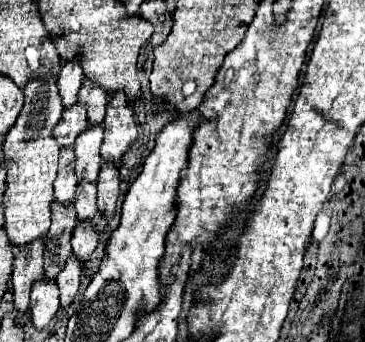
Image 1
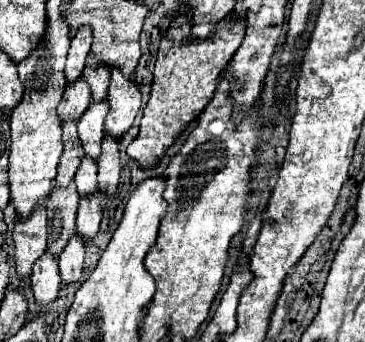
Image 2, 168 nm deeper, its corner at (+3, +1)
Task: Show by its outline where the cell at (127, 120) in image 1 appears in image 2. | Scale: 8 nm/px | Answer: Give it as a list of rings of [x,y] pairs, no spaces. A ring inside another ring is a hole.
[[[112,69],[112,81],[108,89],[110,111],[106,115],[106,133],[120,139],[134,123],[134,117],[142,105],[142,93],[132,77],[124,77],[120,69]]]

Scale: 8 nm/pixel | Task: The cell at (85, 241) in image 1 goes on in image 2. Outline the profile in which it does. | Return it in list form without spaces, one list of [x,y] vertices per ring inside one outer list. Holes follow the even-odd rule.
[[[98,191],[90,197],[80,199],[76,233],[80,233],[84,239],[92,239],[98,233],[98,227],[102,221],[102,205],[100,203],[102,203],[102,195]]]

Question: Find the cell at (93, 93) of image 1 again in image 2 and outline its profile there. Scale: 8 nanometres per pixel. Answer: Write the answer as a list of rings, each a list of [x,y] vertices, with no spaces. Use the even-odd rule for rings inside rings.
[[[92,53],[86,59],[82,79],[90,85],[94,101],[102,101],[106,97],[106,89],[110,83],[110,71],[106,69],[106,65],[102,65],[102,61],[98,61],[98,57],[92,57]]]

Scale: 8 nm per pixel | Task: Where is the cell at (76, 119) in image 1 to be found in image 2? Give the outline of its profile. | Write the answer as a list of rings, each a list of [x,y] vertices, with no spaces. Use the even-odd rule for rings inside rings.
[[[74,81],[74,83],[68,83],[66,91],[64,91],[64,97],[58,105],[58,117],[62,121],[78,121],[84,111],[88,109],[90,105],[90,87],[86,85],[86,81]]]

